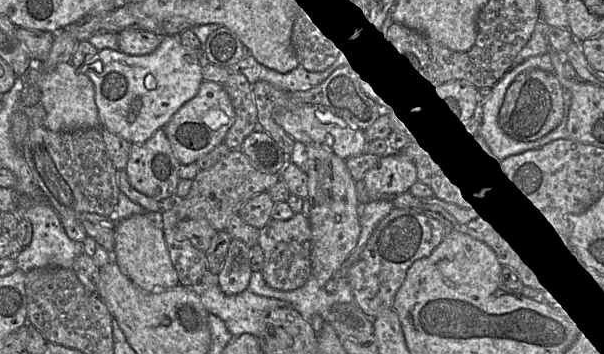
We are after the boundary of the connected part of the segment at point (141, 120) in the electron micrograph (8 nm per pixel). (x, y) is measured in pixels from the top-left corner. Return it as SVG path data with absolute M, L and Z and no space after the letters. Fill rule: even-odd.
M178 35L164 36L159 47L146 55L128 55L109 48L100 50L85 73L94 84L100 124L131 143L146 142L158 129L164 129L181 106L197 95L204 80L202 68L209 63L205 48L201 48L198 59L195 51L181 44ZM96 60L103 63L100 74L91 68Z

